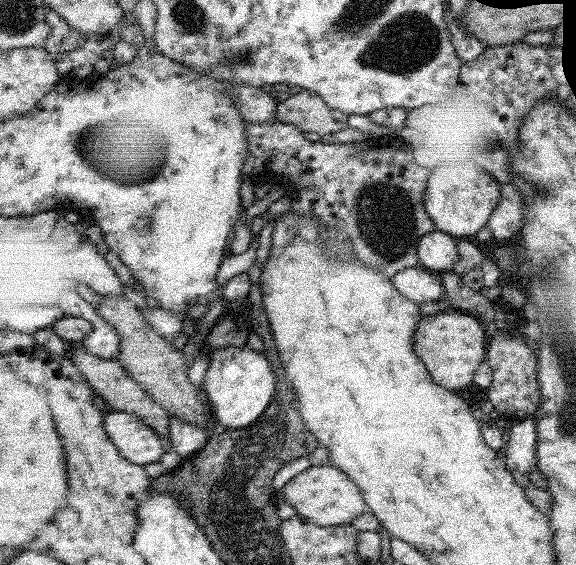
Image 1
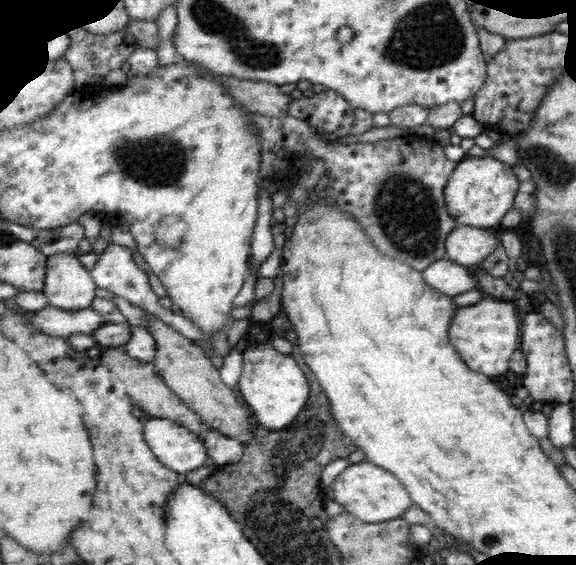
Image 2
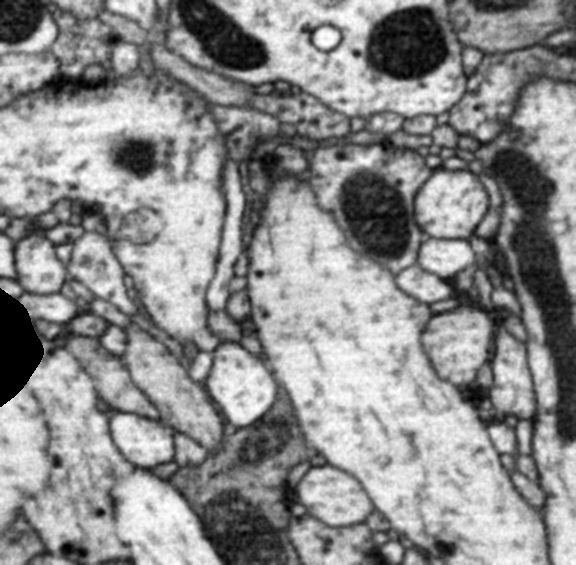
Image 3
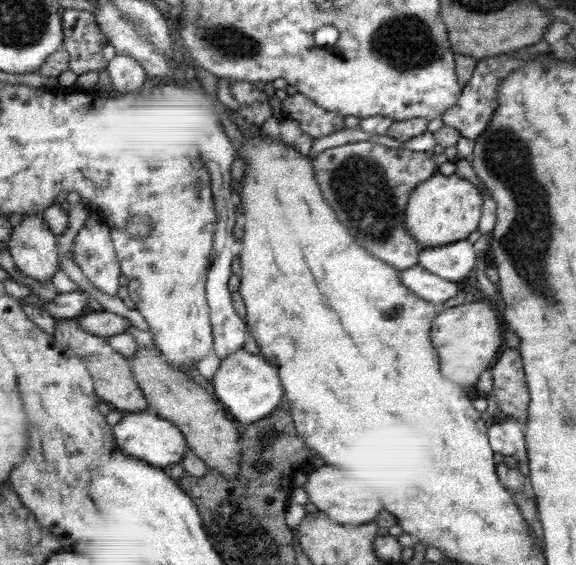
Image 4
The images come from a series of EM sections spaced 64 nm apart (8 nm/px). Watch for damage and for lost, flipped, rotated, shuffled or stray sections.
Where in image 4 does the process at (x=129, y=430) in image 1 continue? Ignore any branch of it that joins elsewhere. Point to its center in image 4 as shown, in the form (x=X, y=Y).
(x=145, y=436)

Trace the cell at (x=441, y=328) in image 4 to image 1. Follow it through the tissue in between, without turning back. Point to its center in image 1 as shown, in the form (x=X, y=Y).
(x=453, y=346)

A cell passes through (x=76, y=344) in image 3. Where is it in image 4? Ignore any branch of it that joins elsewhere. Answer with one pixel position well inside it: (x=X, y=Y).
(x=114, y=382)

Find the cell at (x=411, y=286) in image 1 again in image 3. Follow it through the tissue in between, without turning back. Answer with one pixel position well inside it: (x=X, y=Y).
(x=414, y=281)

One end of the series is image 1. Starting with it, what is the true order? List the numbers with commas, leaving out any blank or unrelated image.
1, 2, 3, 4

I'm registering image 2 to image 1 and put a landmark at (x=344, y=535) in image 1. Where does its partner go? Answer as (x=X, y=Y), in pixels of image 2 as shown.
(x=389, y=530)

